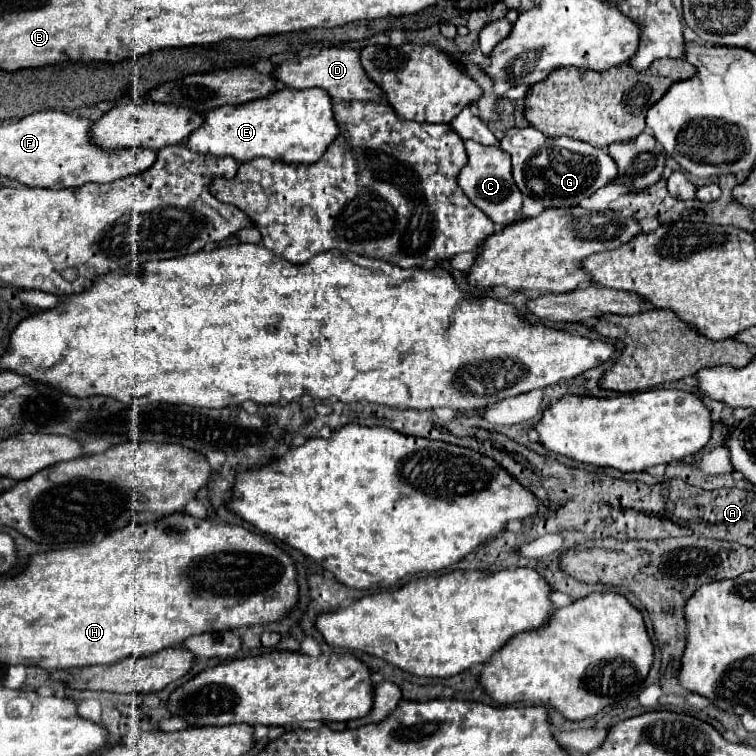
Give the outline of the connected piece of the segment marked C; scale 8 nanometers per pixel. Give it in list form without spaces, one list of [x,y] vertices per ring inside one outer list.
[[[465,141],[465,147],[469,161],[459,173],[459,187],[469,197],[469,201],[477,205],[493,223],[501,223],[501,225],[515,223],[519,219],[523,195],[519,187],[515,187],[515,181],[511,179],[511,157],[505,155],[499,143],[485,147],[475,141]]]

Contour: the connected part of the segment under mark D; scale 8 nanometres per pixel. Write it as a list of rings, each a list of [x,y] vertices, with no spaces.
[[[327,47],[319,55],[309,57],[293,57],[289,61],[283,61],[279,67],[275,67],[273,75],[293,89],[309,89],[309,87],[321,87],[325,89],[331,99],[343,99],[343,101],[377,101],[385,97],[383,89],[369,79],[365,73],[359,53],[349,47]]]

